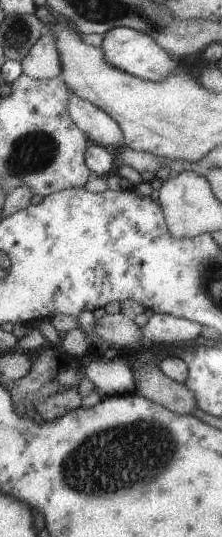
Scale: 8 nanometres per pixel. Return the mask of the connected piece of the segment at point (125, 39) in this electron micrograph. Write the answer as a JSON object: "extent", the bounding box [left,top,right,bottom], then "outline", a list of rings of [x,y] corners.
{"extent":[101,27,178,81],"outline":[[[116,27],[106,32],[101,47],[108,63],[118,67],[120,71],[126,71],[130,75],[146,79],[146,81],[160,81],[170,75],[170,71],[176,69],[178,60],[168,53],[167,48],[160,47],[155,38],[147,32],[138,31],[130,27]]]}

